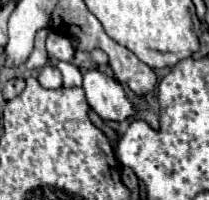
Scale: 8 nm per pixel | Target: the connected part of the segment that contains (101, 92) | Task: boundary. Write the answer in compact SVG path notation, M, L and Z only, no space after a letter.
M91 69L83 75L83 89L87 103L103 121L125 121L135 109L127 99L123 87L107 73Z

